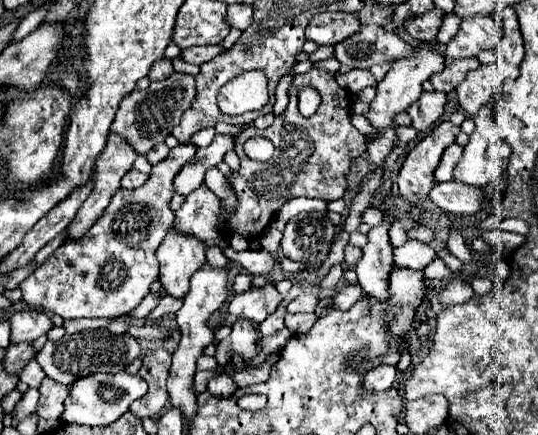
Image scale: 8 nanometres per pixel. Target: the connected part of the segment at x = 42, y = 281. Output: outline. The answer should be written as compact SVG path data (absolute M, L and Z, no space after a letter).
M177 145L167 159L153 165L145 185L131 191L119 189L83 239L61 245L19 285L23 299L31 307L53 311L63 319L113 319L135 309L149 295L149 285L159 277L155 251L173 223L173 211L169 209L173 177L195 151L193 145Z

